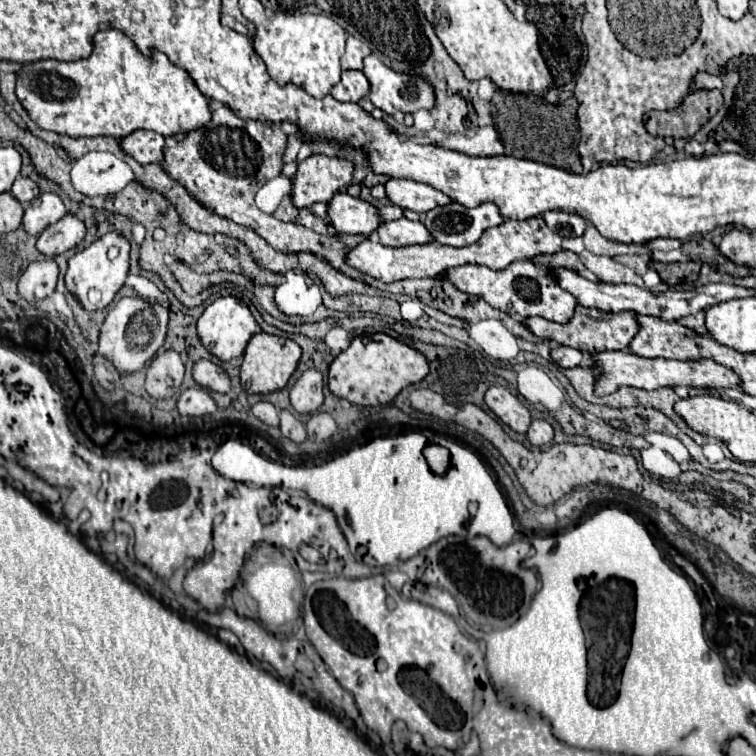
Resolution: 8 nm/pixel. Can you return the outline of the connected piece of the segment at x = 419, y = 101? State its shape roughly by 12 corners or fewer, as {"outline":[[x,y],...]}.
{"outline":[[364,59],[370,101],[388,115],[434,109],[426,77]]}

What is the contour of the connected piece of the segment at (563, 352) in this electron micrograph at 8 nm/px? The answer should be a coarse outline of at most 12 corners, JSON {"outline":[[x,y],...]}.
{"outline":[[552,345],[552,361],[560,367],[578,367],[582,353]]}

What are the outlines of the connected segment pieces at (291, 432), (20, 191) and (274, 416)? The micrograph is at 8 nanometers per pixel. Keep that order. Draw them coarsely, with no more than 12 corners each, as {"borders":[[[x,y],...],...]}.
{"borders":[[[280,411],[280,431],[294,443],[306,441],[304,425],[288,411]],[[18,177],[12,195],[20,203],[32,201],[40,193],[28,177]],[[258,401],[252,413],[266,425],[278,427],[278,411],[268,401]]]}

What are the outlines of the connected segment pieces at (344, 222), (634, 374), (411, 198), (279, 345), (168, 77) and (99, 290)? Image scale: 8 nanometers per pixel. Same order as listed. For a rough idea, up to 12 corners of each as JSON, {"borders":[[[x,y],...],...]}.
{"borders":[[[336,193],[328,217],[340,235],[370,235],[384,223],[376,205]],[[596,353],[596,395],[622,385],[740,387],[714,359]],[[390,179],[392,203],[428,213],[452,203],[442,191],[410,179]],[[256,333],[240,367],[248,393],[274,393],[296,371],[294,339]],[[118,29],[36,61],[16,95],[46,131],[164,137],[212,121],[164,53]],[[112,231],[68,261],[66,287],[88,311],[126,283],[130,239]]]}

